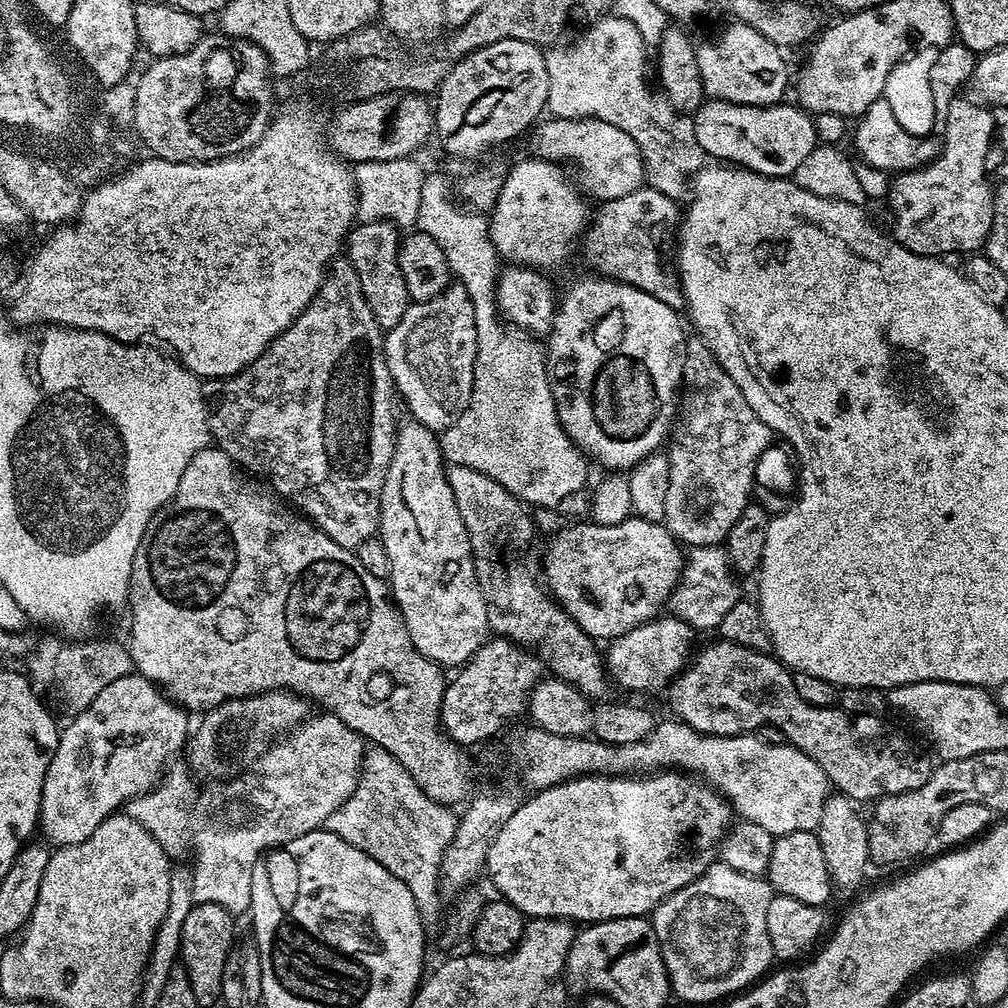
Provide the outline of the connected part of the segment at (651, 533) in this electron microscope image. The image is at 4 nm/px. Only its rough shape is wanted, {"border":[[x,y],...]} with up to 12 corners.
{"border":[[663,523],[557,531],[543,583],[600,642],[657,619],[685,562]]}

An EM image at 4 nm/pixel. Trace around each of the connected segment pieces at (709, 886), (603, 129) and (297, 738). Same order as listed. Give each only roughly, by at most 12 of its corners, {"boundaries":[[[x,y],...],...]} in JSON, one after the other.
{"boundaries":[[[723,862],[696,900],[726,922],[650,919],[671,991],[743,993],[774,960],[774,889]],[[545,119],[531,152],[579,162],[598,202],[643,187],[640,147],[601,120]],[[313,715],[263,753],[288,776],[172,788],[126,805],[192,899],[252,906],[269,850],[315,832],[360,781],[365,741]]]}

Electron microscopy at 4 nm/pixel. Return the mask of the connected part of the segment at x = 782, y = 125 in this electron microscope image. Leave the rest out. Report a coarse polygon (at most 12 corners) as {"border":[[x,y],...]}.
{"border":[[705,99],[705,157],[791,177],[818,143],[813,117]]}

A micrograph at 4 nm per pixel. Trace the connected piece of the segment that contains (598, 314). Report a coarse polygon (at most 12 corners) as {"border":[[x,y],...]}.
{"border":[[599,274],[546,344],[566,434],[608,470],[666,440],[679,315]]}

